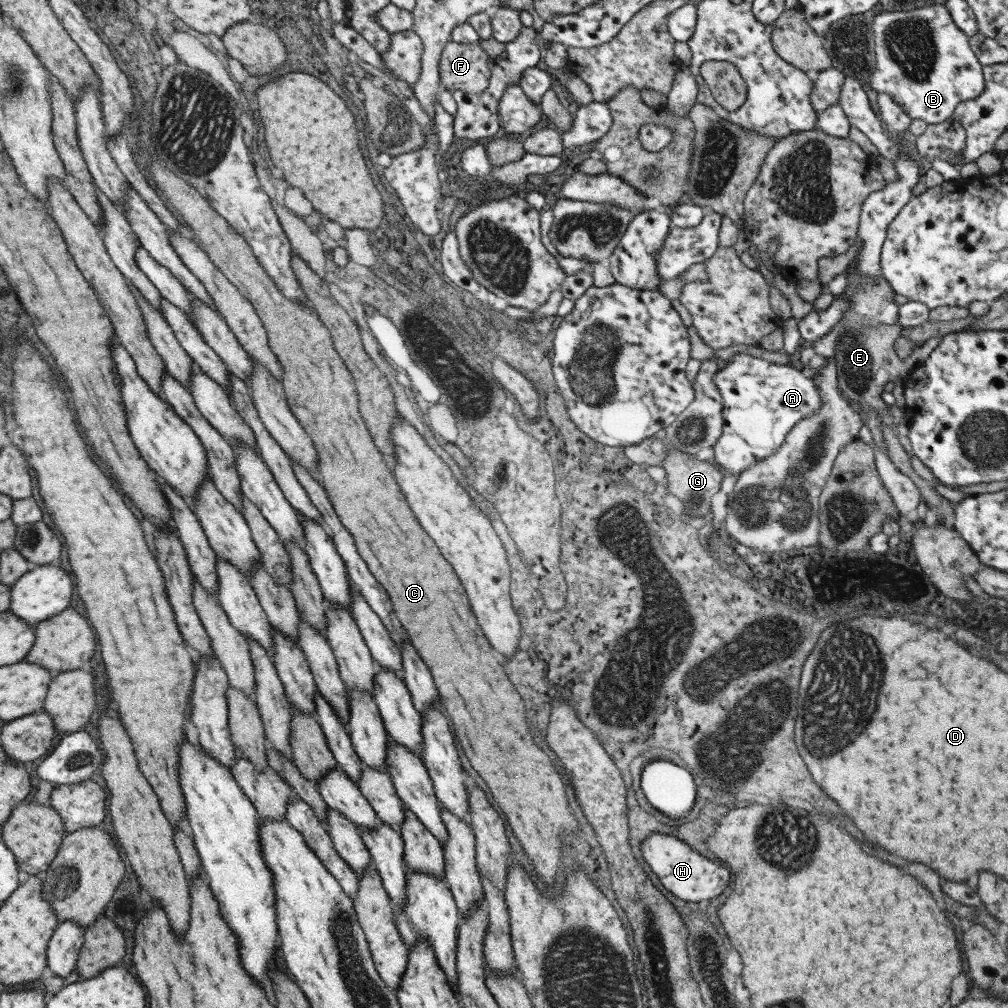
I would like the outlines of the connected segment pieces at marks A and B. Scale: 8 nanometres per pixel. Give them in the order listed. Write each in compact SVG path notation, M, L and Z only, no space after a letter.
M739 353L734 355L713 376L713 383L722 397L723 427L721 435L712 447L714 462L719 468L726 468L731 474L740 474L757 462L772 456L784 444L787 434L797 422L813 416L821 409L821 394L816 383L807 372L793 364L784 365L768 362L761 357Z
M934 4L906 12L884 12L874 20L876 34L876 71L870 76L870 85L876 93L886 93L895 99L896 105L904 108L911 120L924 120L926 125L951 120L960 102L976 98L984 91L983 66L969 44L969 36L952 20L944 4Z

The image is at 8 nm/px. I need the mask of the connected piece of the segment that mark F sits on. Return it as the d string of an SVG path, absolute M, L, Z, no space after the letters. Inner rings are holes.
M450 40L440 54L438 74L444 91L482 94L490 85L489 54L479 42L460 44Z

